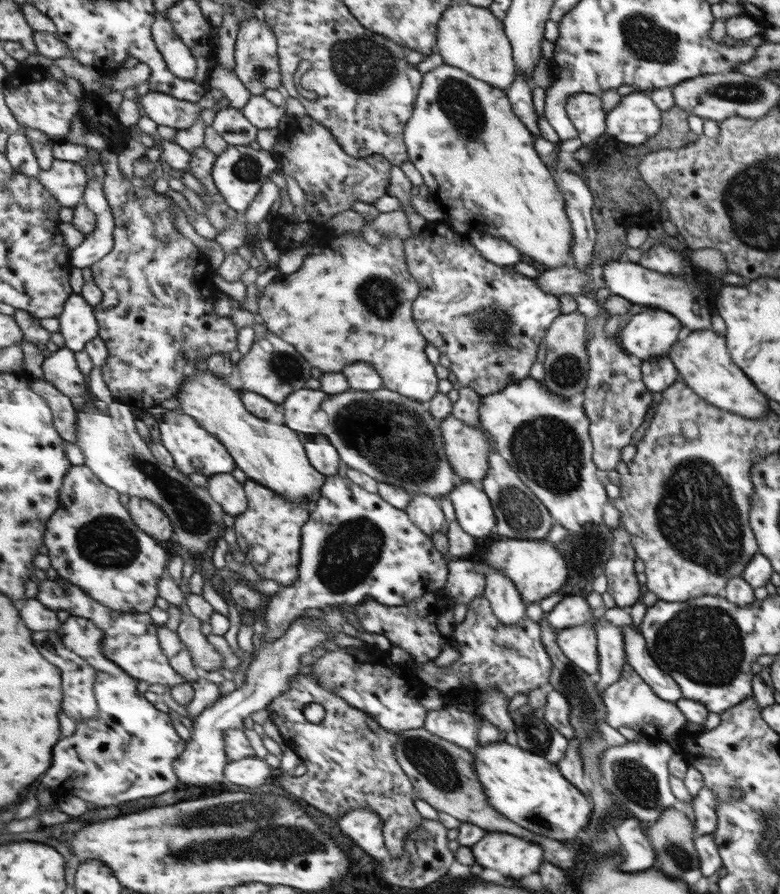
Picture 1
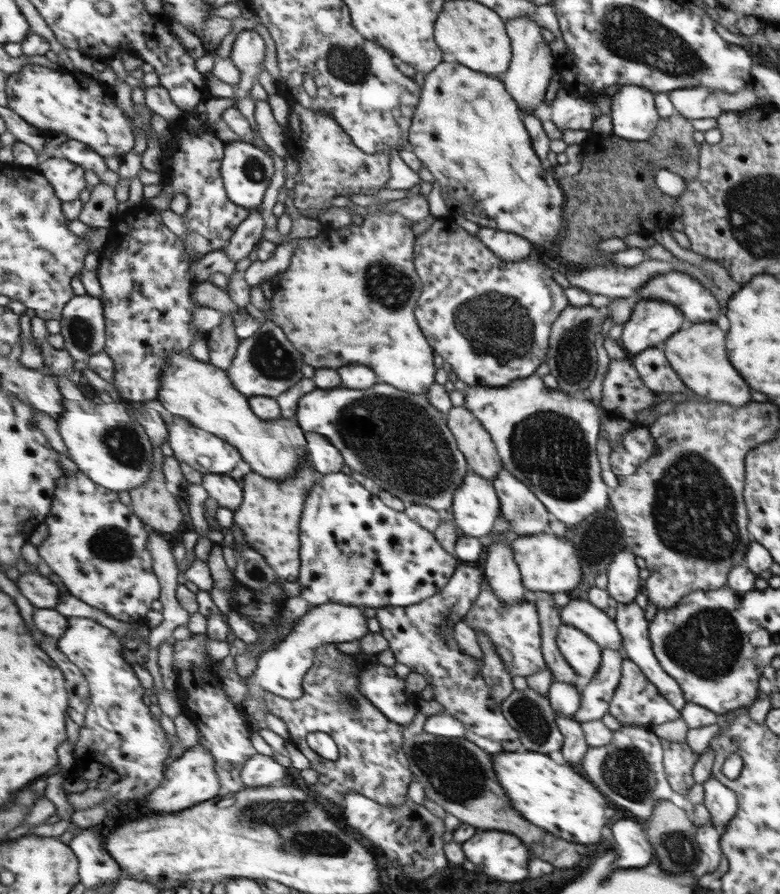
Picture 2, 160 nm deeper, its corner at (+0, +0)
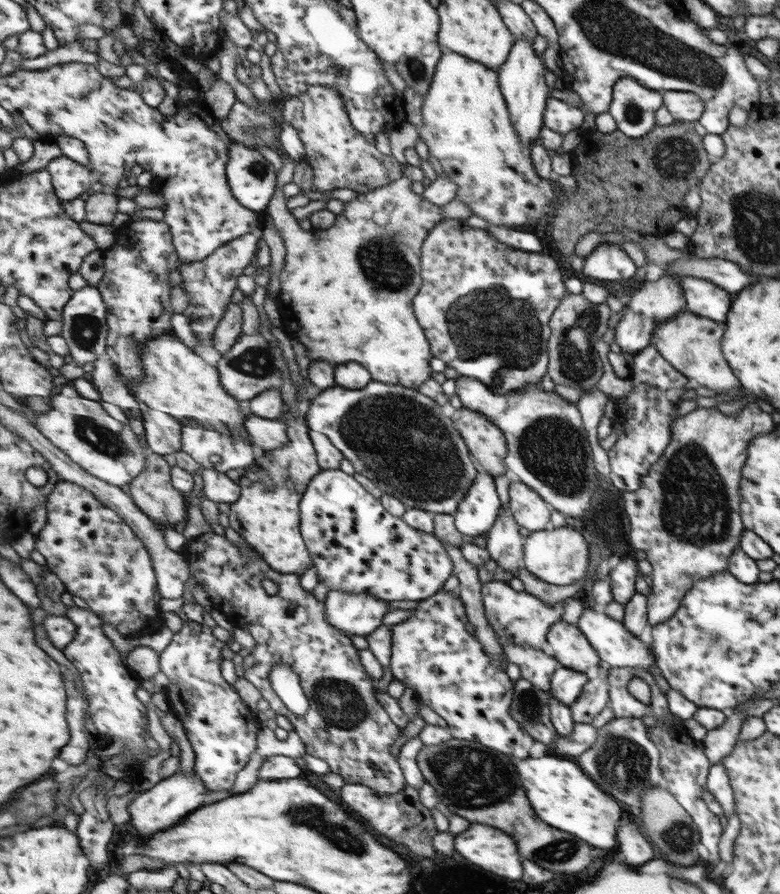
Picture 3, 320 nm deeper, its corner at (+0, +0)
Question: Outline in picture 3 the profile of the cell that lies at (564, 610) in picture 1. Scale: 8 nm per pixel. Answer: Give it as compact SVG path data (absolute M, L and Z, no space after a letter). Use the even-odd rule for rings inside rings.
M597 607L594 609L584 609L581 617L577 621L577 628L587 637L589 644L596 649L597 656L602 664L608 667L619 668L640 668L640 670L649 671L649 666L654 663L654 656L647 649L639 637L634 637L621 621L609 618Z

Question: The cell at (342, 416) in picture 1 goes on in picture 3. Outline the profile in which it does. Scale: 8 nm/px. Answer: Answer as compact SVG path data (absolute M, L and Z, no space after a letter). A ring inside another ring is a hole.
M375 381L371 382L366 388L361 389L347 389L337 385L318 393L308 404L305 413L307 414L308 425L311 429L330 436L331 442L342 450L345 458L353 462L356 471L359 471L363 476L367 476L367 478L375 482L384 494L398 498L406 506L406 510L421 509L430 513L454 515L480 473L475 470L475 466L473 466L473 462L470 460L471 453L468 449L468 444L464 441L464 437L456 427L452 417L445 416L443 408L441 408L439 403L417 389L412 390L400 385L381 384L381 382Z

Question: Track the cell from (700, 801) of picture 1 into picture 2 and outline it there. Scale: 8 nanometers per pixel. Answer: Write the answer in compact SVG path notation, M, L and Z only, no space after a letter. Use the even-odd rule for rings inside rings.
M715 777L702 782L704 790L702 805L710 815L711 826L729 823L737 812L737 795L732 789L723 786Z

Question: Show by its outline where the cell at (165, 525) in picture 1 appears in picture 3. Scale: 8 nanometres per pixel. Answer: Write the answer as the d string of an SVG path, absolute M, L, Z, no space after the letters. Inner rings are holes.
M149 452L143 472L140 472L129 486L135 504L153 520L160 520L163 524L169 522L173 527L187 522L187 496L173 484L172 467L169 466L169 462L165 462L165 456Z

